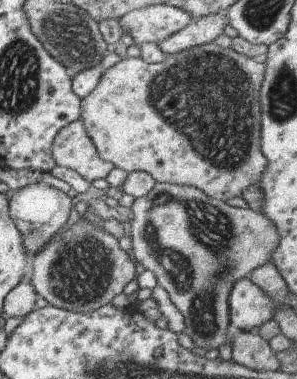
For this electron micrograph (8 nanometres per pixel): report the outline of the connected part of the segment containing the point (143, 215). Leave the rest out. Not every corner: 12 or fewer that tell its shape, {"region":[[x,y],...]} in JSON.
{"region":[[195,187],[129,208],[131,251],[195,348],[227,340],[228,295],[277,229]]}

